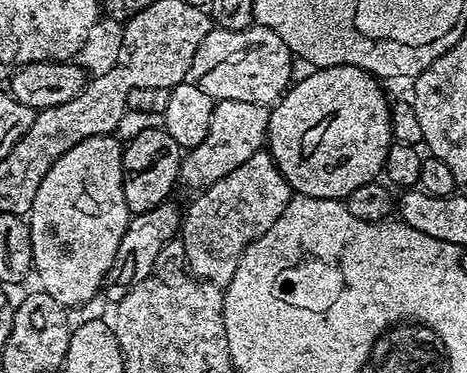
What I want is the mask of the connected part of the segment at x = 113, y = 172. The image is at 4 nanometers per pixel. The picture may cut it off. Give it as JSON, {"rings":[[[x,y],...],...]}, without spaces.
{"rings":[[[94,135],[81,141],[81,145],[73,145],[73,149],[45,173],[45,181],[37,188],[37,197],[33,197],[29,212],[33,271],[36,276],[39,274],[38,286],[68,309],[79,307],[100,294],[103,278],[113,265],[113,257],[117,257],[117,245],[121,245],[121,237],[125,237],[129,212],[123,192],[123,149],[124,144],[115,135]]]}

